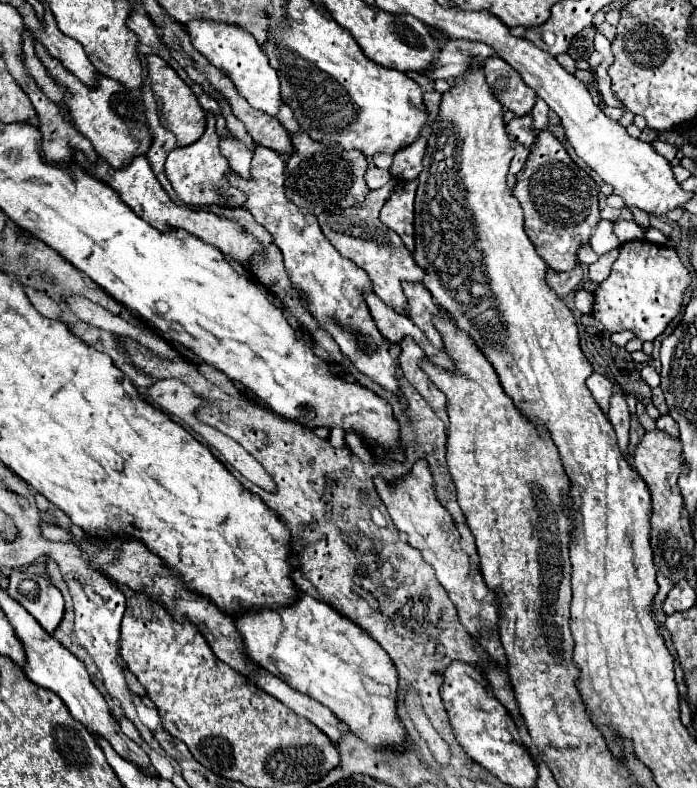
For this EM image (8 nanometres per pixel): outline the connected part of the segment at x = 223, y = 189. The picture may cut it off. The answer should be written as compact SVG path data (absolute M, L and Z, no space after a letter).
M207 113L207 129L205 135L187 147L177 147L169 153L167 161L165 161L165 173L167 179L171 181L177 197L191 207L209 207L209 205L219 205L219 207L227 207L227 209L235 209L235 207L245 207L245 193L239 189L233 189L229 185L229 163L227 159L223 159L221 151L219 151L219 135L215 131L215 117L211 113Z

